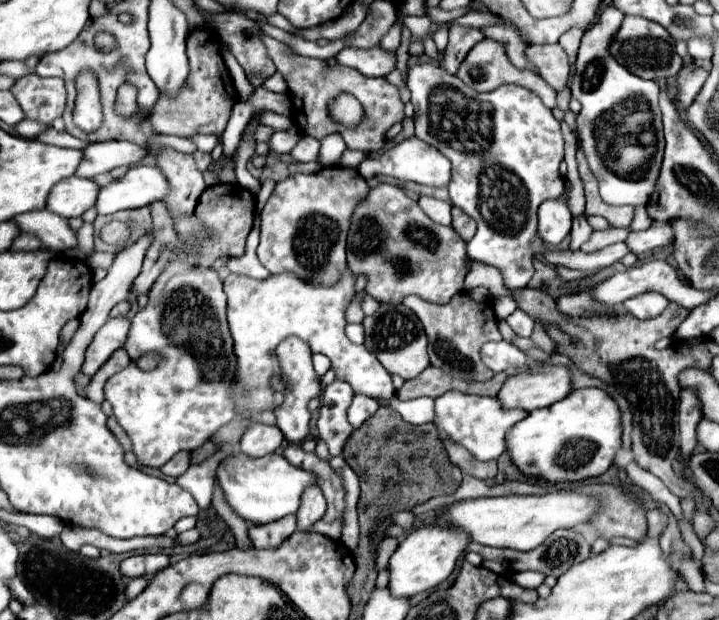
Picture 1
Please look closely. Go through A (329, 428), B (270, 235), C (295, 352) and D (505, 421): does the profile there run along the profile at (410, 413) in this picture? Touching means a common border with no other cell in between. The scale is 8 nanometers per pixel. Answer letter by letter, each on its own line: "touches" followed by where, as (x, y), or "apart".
A: touches (347, 383)
B: touches (307, 280)
C: touches (286, 339)
D: touches (433, 411)

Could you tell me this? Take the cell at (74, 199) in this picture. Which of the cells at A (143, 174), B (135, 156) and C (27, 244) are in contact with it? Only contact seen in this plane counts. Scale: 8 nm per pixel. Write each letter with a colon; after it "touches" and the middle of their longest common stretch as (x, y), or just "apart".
A: touches (97, 196)
B: touches (84, 177)
C: apart

